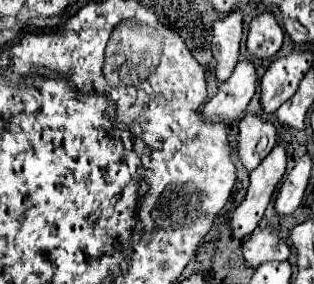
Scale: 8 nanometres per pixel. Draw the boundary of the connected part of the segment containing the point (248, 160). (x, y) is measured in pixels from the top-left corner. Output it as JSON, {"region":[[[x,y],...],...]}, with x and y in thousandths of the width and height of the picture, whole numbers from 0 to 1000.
{"region":[[[783,401],[764,423],[758,542],[790,606],[803,606],[879,507],[879,451],[822,401]]]}

